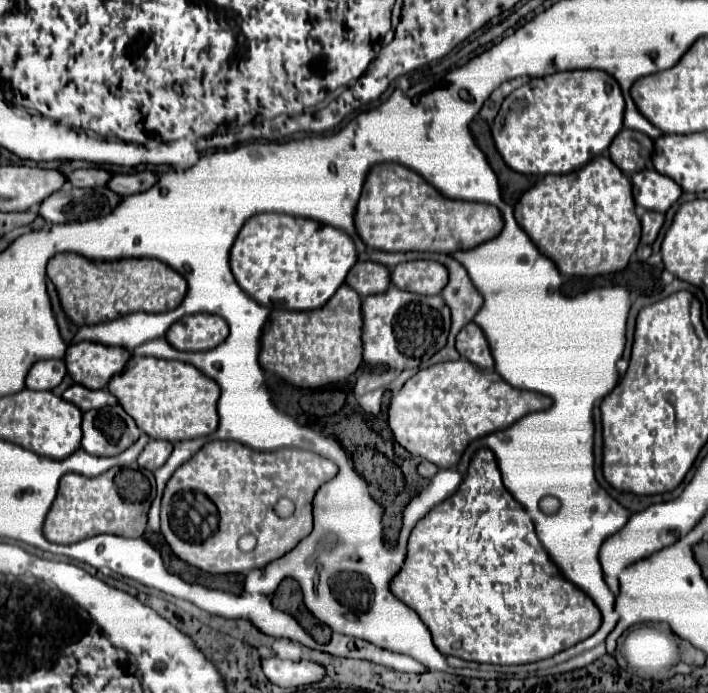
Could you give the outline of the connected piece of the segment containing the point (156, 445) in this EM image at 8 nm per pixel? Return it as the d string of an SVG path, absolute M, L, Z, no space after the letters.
M151 439L145 445L145 449L141 451L137 463L139 463L139 467L143 467L147 471L155 471L155 469L159 469L167 461L167 457L171 455L171 449L173 449L173 443Z

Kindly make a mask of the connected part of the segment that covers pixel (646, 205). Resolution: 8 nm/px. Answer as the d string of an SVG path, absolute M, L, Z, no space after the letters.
M645 169L631 175L633 185L633 199L635 205L647 211L665 213L681 195L681 187L673 183L673 179L659 175L653 169Z

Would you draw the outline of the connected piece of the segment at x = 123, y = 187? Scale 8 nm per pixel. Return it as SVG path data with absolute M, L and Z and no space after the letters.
M135 171L135 173L123 173L123 175L113 175L107 181L107 187L111 191L115 191L117 195L125 197L131 193L141 193L147 187L153 185L153 181L157 181L157 177L151 171Z

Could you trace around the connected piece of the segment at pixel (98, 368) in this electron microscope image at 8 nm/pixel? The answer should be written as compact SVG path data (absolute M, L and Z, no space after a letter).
M75 343L65 353L65 367L69 377L89 389L103 389L109 379L123 371L129 353L121 347L107 347L101 343Z

